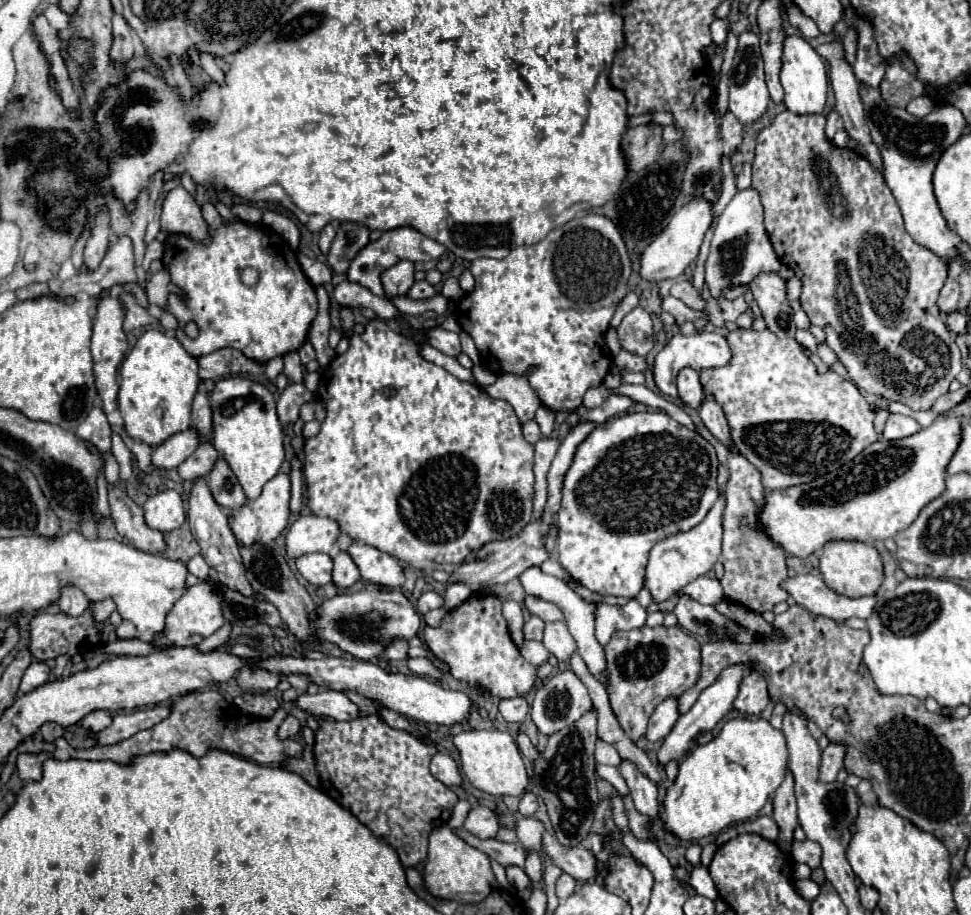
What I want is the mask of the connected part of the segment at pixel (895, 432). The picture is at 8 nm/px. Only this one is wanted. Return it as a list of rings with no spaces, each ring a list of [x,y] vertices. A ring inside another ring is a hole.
[[[890,413],[888,423],[884,427],[884,437],[888,441],[894,441],[894,439],[910,437],[916,431],[920,431],[920,423],[918,421],[914,421],[912,417],[906,417],[906,415],[894,415],[894,413]]]

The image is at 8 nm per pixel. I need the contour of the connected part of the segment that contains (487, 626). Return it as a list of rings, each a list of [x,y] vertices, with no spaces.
[[[472,595],[450,611],[440,627],[426,627],[424,641],[438,659],[448,663],[456,679],[472,687],[482,687],[500,699],[524,695],[534,685],[536,665],[526,661],[512,643],[508,623],[502,617],[502,601],[496,595]]]

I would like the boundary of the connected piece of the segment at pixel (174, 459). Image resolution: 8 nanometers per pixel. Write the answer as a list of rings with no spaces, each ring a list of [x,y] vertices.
[[[194,427],[168,437],[164,443],[154,447],[152,465],[160,467],[160,469],[174,469],[188,455],[192,455],[196,451],[196,447],[200,445],[200,439],[202,437],[200,437],[198,429],[194,429]]]

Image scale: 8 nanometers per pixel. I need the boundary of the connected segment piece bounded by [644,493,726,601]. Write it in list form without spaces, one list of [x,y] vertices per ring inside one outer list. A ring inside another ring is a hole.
[[[720,493],[718,501],[710,509],[708,517],[700,525],[696,525],[696,529],[676,533],[654,545],[654,549],[650,551],[650,561],[646,567],[646,583],[644,583],[652,591],[654,601],[670,599],[676,591],[684,589],[690,581],[694,581],[700,575],[706,575],[714,567],[714,563],[720,557],[720,547],[722,547],[724,507],[726,507],[726,497],[724,497],[724,493]]]

